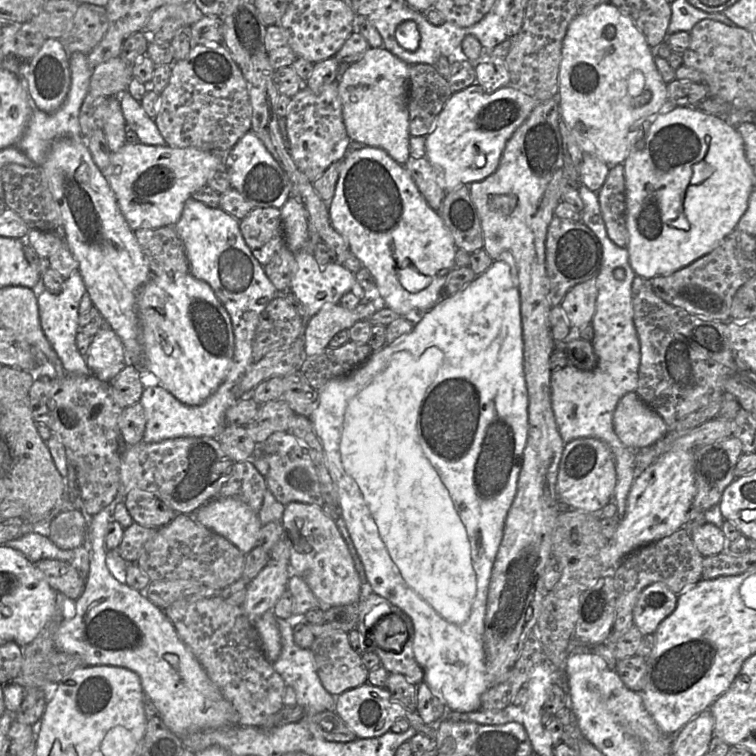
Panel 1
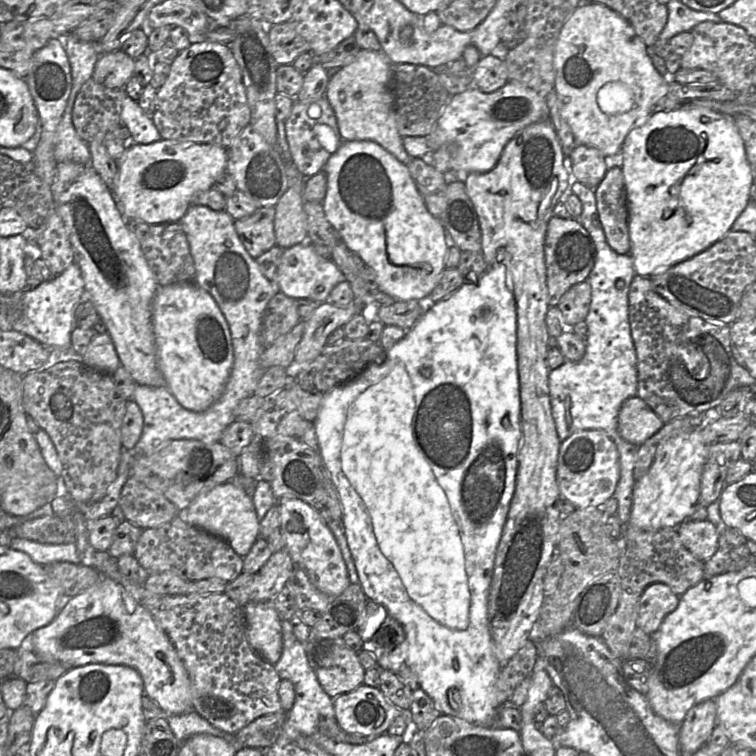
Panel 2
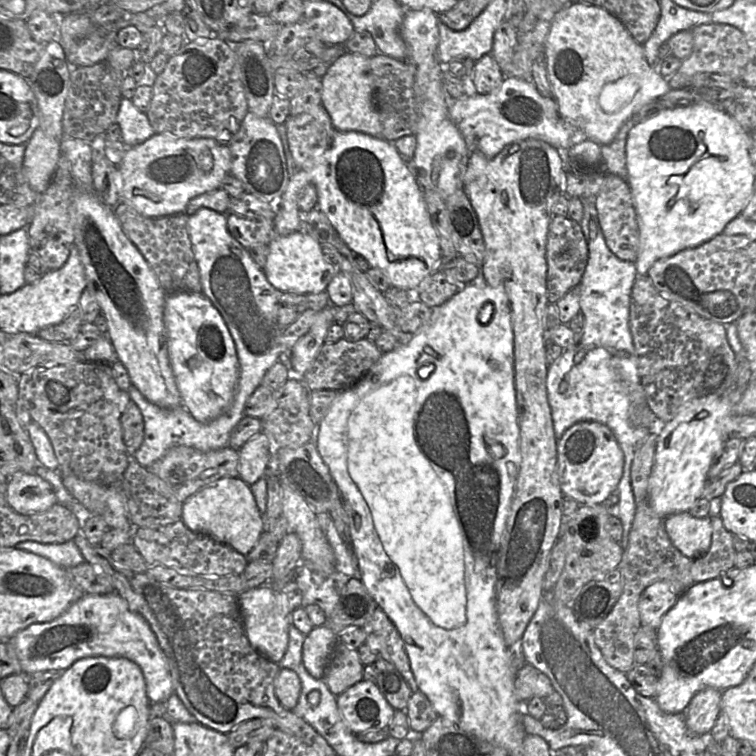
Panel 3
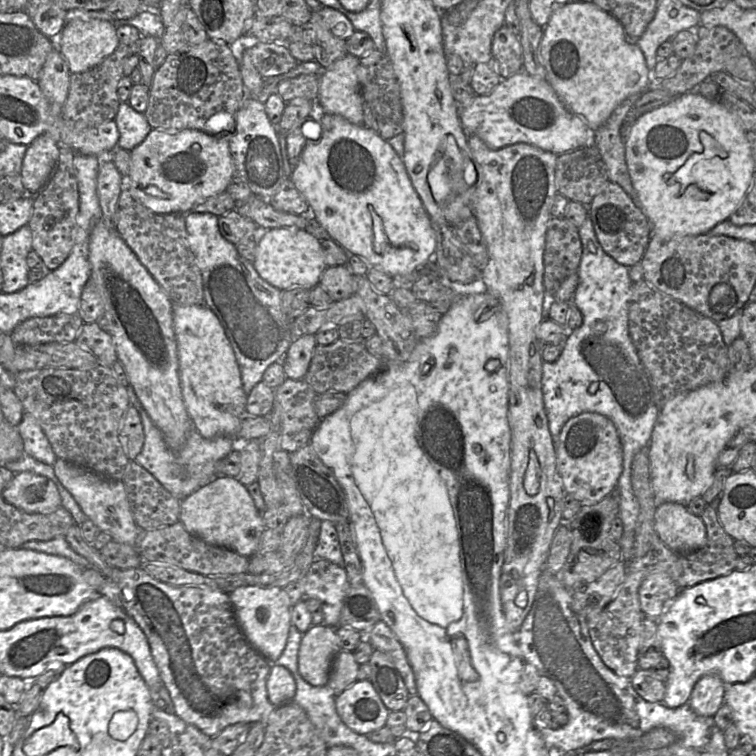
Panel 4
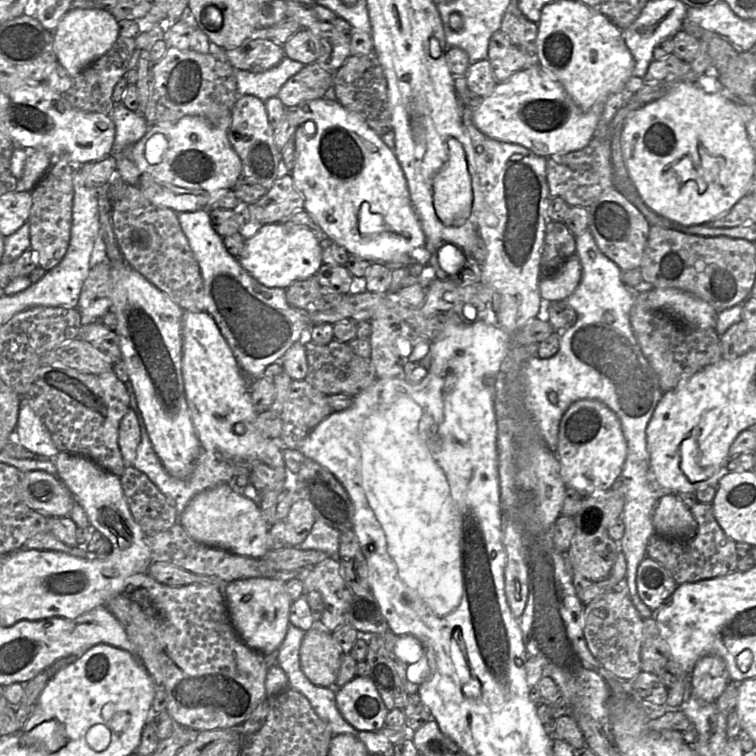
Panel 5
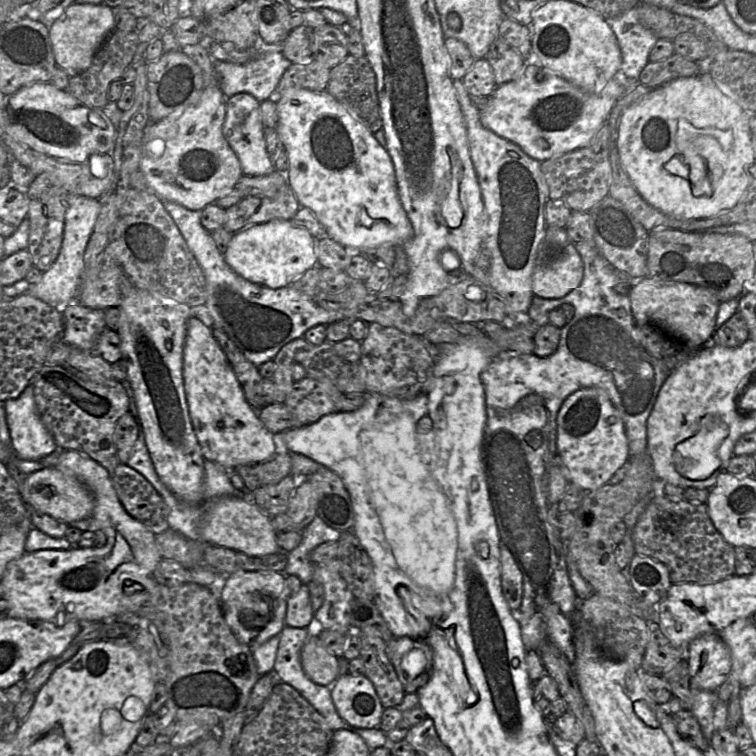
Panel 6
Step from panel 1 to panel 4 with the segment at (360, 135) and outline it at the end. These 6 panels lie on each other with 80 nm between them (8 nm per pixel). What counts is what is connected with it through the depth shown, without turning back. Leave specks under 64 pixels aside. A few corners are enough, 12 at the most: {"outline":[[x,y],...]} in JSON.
{"outline":[[347,53],[324,70],[317,104],[364,125],[359,58]]}

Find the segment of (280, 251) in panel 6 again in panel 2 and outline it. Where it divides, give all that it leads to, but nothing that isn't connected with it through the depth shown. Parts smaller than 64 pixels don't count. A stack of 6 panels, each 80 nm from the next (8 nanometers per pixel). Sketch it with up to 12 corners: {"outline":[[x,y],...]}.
{"outline":[[311,243],[283,250],[278,291],[322,304],[345,276]]}

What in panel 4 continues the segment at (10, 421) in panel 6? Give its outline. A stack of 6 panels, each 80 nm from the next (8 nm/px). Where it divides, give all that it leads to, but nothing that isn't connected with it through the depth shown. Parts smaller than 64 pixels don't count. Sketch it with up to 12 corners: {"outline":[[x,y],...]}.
{"outline":[[34,416],[17,428],[25,454],[53,466],[57,456]]}

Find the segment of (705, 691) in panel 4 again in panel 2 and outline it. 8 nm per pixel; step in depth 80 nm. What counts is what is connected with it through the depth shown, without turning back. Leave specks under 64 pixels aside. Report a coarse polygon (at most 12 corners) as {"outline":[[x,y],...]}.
{"outline":[[716,700],[692,707],[679,726],[679,744],[692,754],[717,725]]}

